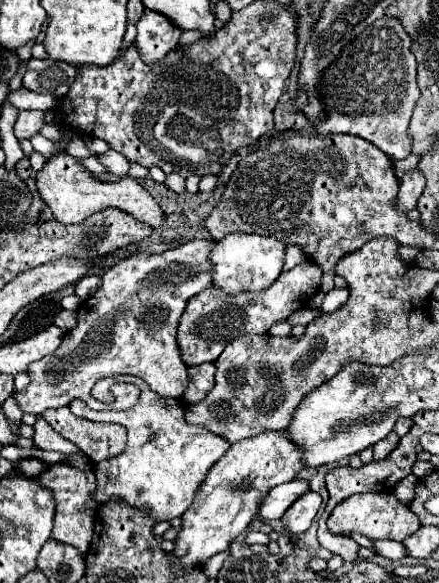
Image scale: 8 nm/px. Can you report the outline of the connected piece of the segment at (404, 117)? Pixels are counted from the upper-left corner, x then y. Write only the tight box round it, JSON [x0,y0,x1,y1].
[315,16,419,160]

